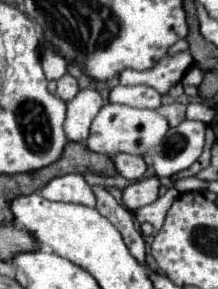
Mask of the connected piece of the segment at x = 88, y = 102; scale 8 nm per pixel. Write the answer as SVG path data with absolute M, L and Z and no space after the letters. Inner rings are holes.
M81 89L69 103L67 103L67 117L65 117L65 133L69 141L85 143L89 137L91 121L95 119L97 111L105 105L103 97L95 89Z

